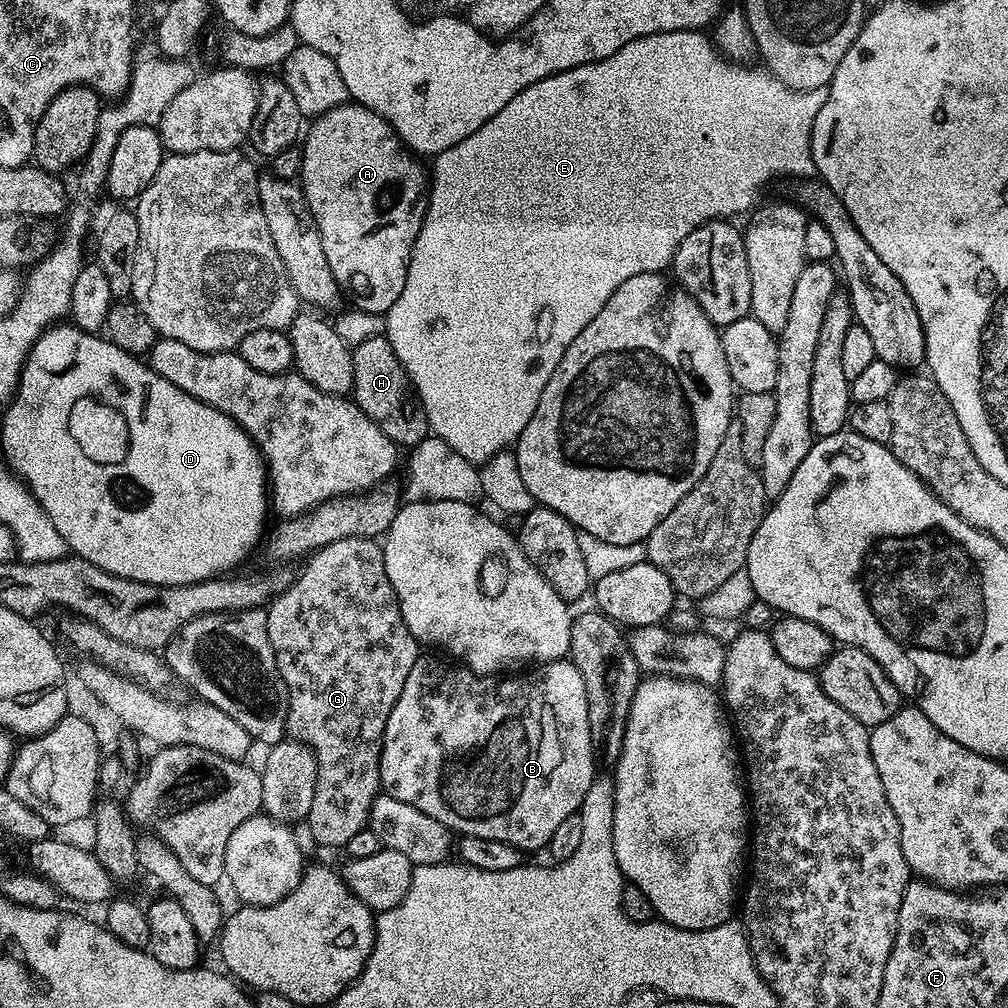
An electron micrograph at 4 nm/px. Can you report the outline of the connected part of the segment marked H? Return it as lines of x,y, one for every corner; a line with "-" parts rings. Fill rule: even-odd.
387,335
373,336
352,348
354,378
351,399
394,442
397,449
411,450
430,435
428,419
423,408
418,406
412,382
400,364
394,346

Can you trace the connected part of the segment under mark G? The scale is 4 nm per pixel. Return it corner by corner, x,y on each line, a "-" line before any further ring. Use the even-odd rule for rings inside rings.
367,536
358,538
342,538
338,542
330,542
322,546
317,552
311,553
307,557
305,566
301,572
295,573
292,585
277,596
271,604
267,605
266,630
268,631
268,646
271,659
276,659
278,679
286,693
286,711
284,714
284,731
293,740
298,740
317,758
323,758
316,765
316,781
314,782
313,798
306,817
308,832
320,844
325,844
328,848
343,849
345,844
350,842
354,834
358,834
366,828
370,806
374,798
381,791
380,787
380,741
384,739
384,727
390,718
390,710
394,702
398,702
398,694
406,682
406,674
410,674
410,666
421,655
421,645
410,634
410,630
404,625
404,619
400,613
400,607
396,601
394,590
390,586
390,578
386,578
386,566
384,565
383,547
375,539
-
343,756
349,756
356,760
356,764
351,764
348,760
340,760

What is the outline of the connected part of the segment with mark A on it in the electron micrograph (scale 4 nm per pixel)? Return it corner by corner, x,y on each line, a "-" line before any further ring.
340,102
335,108
325,110
322,115
315,117
311,121
312,129
307,129
306,135
302,140
302,162
298,173
298,183
304,191
304,198
308,203
310,214
318,226
318,234
322,238
322,250
326,250
326,262
330,262
330,270
338,282
341,293
345,297
352,299
351,307
358,311
386,314
394,302
402,294
406,286
408,277
408,264
411,261
412,247
415,244
415,238
420,233
420,227
423,224
424,212
427,209
428,194
430,185
430,176
419,159
413,153
405,148
404,143
400,141
398,133
385,122
378,114
374,114
368,108
355,102

